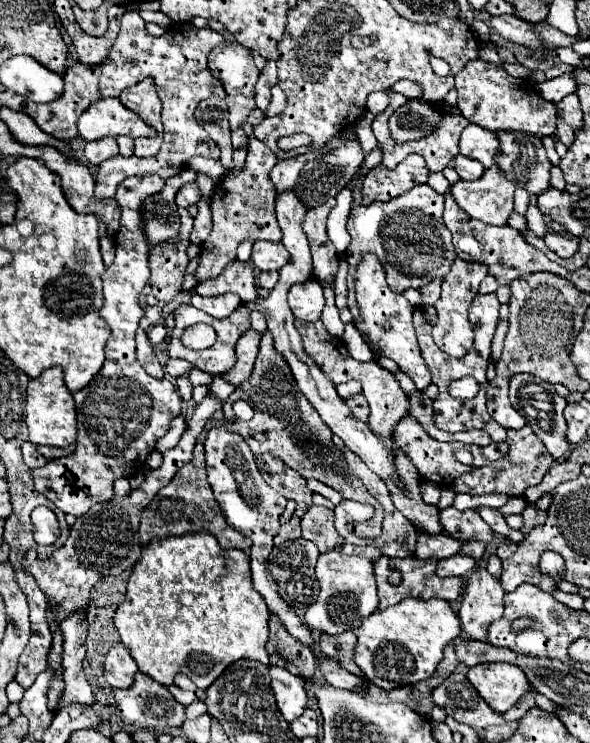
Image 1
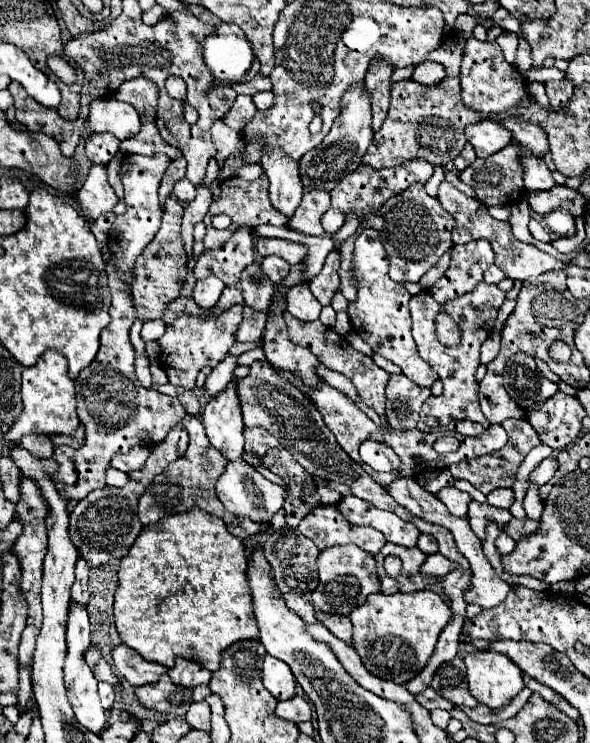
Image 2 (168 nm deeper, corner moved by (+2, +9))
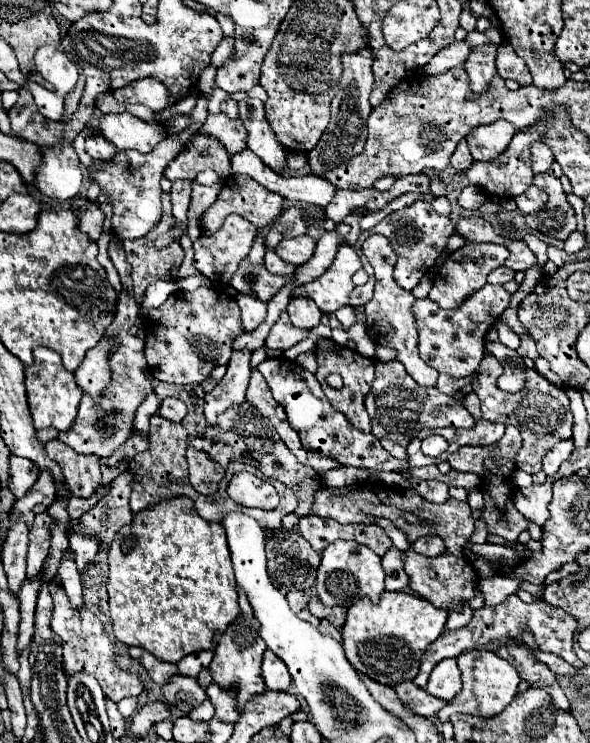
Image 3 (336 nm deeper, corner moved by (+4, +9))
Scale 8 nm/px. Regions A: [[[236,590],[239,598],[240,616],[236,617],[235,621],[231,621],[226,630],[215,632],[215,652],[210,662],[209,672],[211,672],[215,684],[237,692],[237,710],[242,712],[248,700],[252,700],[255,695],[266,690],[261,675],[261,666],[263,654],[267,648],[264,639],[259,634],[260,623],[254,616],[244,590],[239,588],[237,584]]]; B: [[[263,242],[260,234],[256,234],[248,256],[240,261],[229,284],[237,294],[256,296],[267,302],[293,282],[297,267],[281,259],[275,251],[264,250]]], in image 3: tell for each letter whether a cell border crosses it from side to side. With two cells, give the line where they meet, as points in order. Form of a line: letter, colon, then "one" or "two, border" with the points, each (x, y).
A: one
B: two, border (264, 250), (262, 261), (264, 267), (269, 272), (280, 275), (294, 274)

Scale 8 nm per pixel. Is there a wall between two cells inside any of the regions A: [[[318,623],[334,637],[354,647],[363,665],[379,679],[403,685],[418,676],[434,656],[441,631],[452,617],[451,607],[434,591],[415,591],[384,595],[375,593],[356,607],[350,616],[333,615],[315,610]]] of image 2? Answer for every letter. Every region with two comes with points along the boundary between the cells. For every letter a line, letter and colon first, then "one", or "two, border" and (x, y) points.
A: two, border (350, 616), (352, 626), (351, 644)

